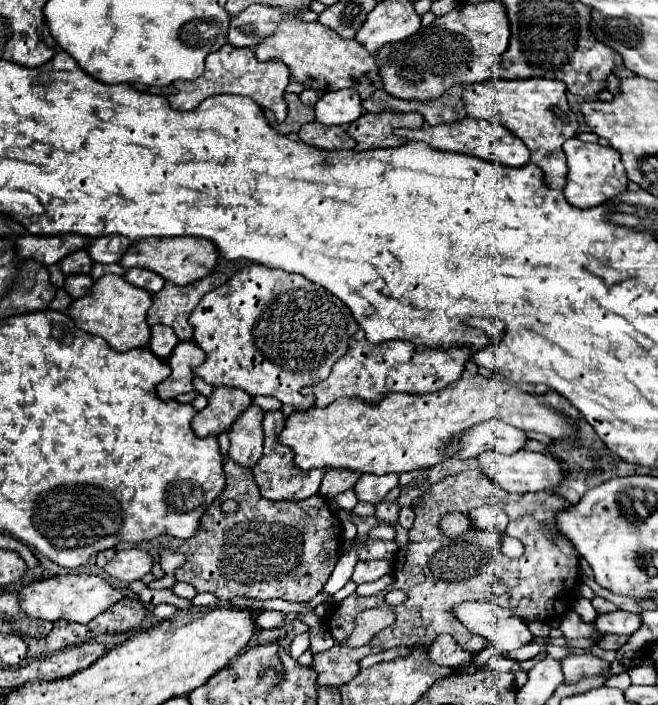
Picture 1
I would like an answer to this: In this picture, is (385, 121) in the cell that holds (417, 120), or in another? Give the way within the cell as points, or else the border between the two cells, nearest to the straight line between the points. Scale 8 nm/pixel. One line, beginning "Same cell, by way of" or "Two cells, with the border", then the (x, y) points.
Same cell, by way of (401, 120)

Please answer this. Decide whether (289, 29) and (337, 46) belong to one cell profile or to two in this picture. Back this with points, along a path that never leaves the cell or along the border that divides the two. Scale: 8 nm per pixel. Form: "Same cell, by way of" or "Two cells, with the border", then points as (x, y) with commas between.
Same cell, by way of (314, 41)

